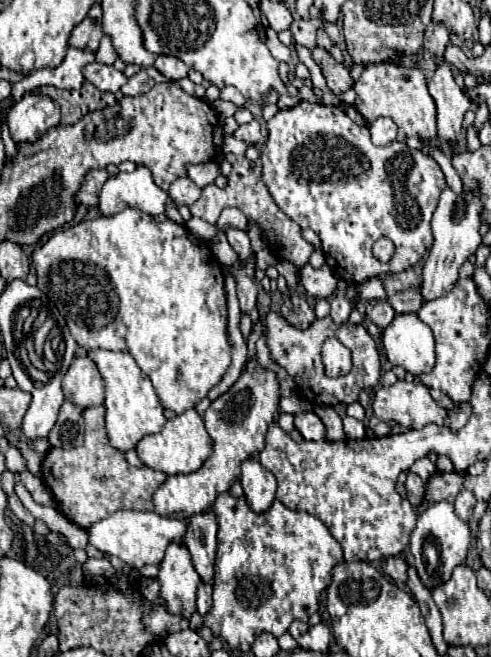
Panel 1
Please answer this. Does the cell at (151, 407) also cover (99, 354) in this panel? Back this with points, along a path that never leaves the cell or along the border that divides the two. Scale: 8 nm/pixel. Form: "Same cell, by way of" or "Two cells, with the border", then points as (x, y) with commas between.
Same cell, by way of (116, 366)

